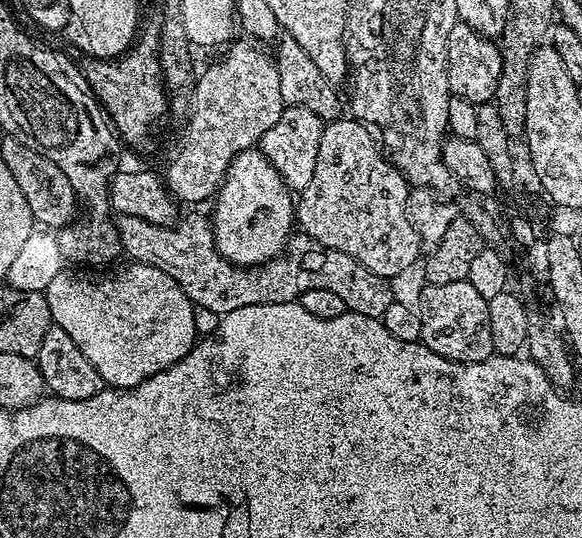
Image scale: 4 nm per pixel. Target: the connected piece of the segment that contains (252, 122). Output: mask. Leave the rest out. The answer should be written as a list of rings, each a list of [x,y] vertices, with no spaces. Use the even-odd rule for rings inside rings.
[[[231,45],[231,50],[219,62],[212,63],[203,74],[201,71],[197,75],[182,143],[164,173],[166,188],[179,203],[209,203],[217,195],[236,155],[255,149],[264,132],[280,120],[284,103],[280,96],[277,61],[257,50],[262,49],[257,45],[246,45],[250,46]]]

